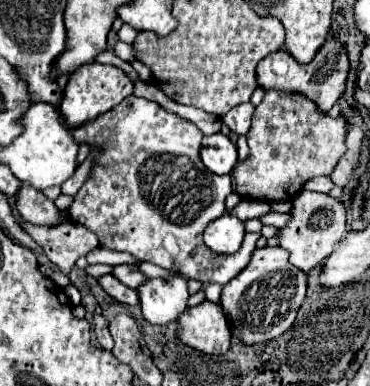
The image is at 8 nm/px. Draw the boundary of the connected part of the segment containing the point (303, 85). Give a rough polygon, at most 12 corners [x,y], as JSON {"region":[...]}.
{"region":[[329,36],[311,64],[285,50],[257,64],[263,90],[305,96],[327,114],[349,60]]}

